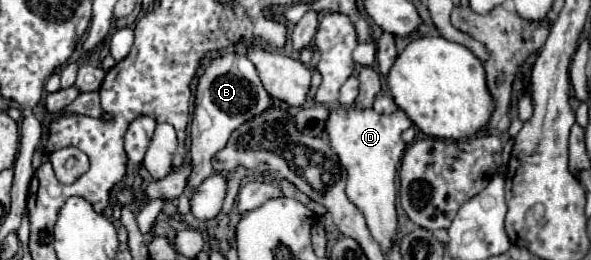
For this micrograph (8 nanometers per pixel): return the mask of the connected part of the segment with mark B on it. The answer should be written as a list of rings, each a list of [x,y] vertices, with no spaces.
[[[223,53],[217,59],[209,63],[205,73],[201,75],[195,91],[195,113],[191,123],[191,163],[193,173],[189,177],[187,189],[191,193],[197,191],[197,187],[213,173],[211,157],[225,147],[231,131],[245,123],[247,119],[263,113],[267,107],[271,107],[271,97],[263,89],[263,83],[259,79],[259,73],[255,65],[237,53]]]

